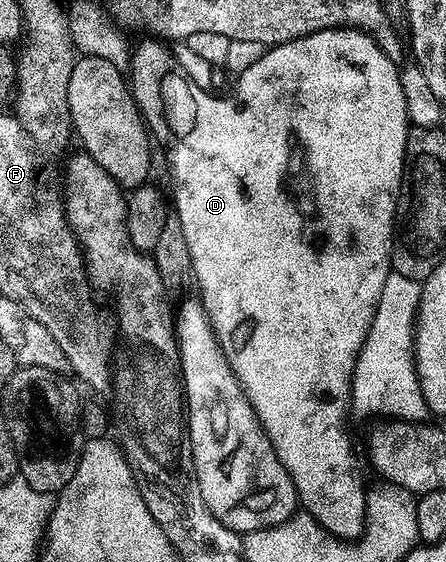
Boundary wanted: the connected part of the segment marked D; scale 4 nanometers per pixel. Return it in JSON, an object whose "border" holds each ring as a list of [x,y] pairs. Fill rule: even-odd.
{"border":[[[337,28],[335,30],[319,30],[313,34],[307,34],[305,38],[295,38],[281,46],[274,46],[263,51],[261,58],[256,58],[244,71],[240,74],[240,79],[236,82],[236,102],[227,102],[224,98],[215,98],[215,93],[198,88],[198,84],[194,84],[188,75],[184,73],[184,69],[178,64],[175,53],[171,49],[167,50],[163,41],[157,40],[155,37],[148,36],[145,42],[140,42],[131,47],[130,50],[130,89],[132,99],[140,107],[140,113],[144,115],[145,123],[149,127],[168,126],[168,130],[172,133],[172,147],[168,150],[168,162],[172,165],[172,182],[176,185],[176,206],[174,202],[174,213],[181,220],[183,235],[186,236],[186,245],[189,249],[191,260],[191,277],[196,277],[196,286],[198,297],[204,305],[204,310],[208,313],[212,327],[216,332],[216,338],[220,341],[225,356],[230,360],[232,371],[238,376],[241,388],[244,389],[244,395],[250,400],[250,404],[254,408],[272,447],[274,448],[278,460],[282,460],[282,464],[286,468],[286,472],[290,472],[290,478],[294,480],[294,488],[299,505],[302,507],[303,513],[310,515],[324,531],[332,537],[339,540],[359,539],[364,532],[364,520],[368,513],[368,494],[364,490],[364,474],[360,471],[360,462],[356,459],[356,454],[352,451],[352,438],[348,435],[348,414],[350,415],[350,407],[352,404],[352,370],[356,367],[356,357],[362,348],[362,344],[368,335],[370,324],[374,320],[374,312],[378,308],[378,300],[382,296],[382,284],[386,284],[386,276],[392,270],[392,244],[394,241],[394,231],[396,229],[396,204],[400,192],[400,185],[404,179],[404,157],[406,156],[406,146],[408,144],[408,135],[410,133],[410,123],[408,120],[408,112],[406,110],[406,96],[402,92],[402,80],[400,79],[400,70],[397,63],[390,60],[390,56],[386,56],[386,52],[382,52],[382,48],[378,46],[372,35],[360,28]],[[276,82],[296,82],[296,111],[289,118],[276,118],[276,106],[280,106],[284,102],[284,94],[280,90],[276,90]]]}

